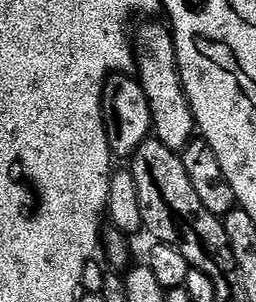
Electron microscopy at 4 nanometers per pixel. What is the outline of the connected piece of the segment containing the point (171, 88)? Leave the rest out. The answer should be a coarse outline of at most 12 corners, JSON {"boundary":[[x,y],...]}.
{"boundary":[[163,21],[135,27],[134,74],[152,134],[183,152],[197,133],[176,41]]}

